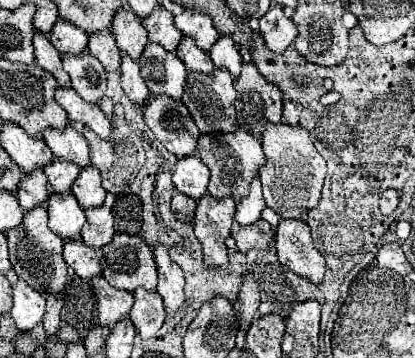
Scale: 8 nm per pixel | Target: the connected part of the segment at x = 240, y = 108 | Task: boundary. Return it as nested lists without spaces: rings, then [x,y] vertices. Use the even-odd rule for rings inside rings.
[[[244,63],[240,77],[234,81],[234,89],[238,91],[236,113],[238,127],[250,131],[254,139],[262,139],[262,131],[266,123],[282,123],[284,99],[282,91],[266,81],[254,63]]]

